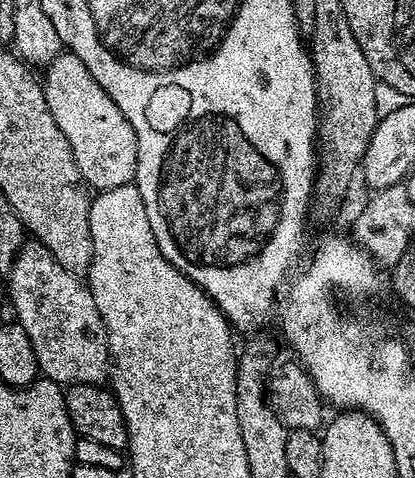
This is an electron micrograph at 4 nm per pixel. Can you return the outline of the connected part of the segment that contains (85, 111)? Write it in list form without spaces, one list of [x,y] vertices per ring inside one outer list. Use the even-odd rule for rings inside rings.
[[[67,50],[61,51],[43,72],[46,106],[54,122],[58,122],[58,130],[62,130],[62,134],[66,134],[66,142],[70,142],[74,162],[78,162],[81,181],[92,190],[133,183],[136,179],[134,130],[122,110],[118,110],[114,98],[110,98],[110,94],[106,94],[106,90],[94,82],[94,74],[86,70],[82,58]]]

